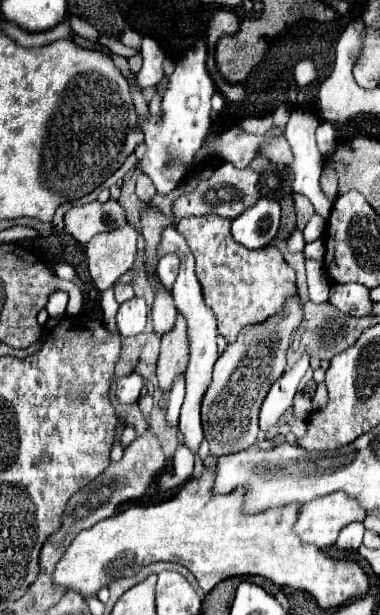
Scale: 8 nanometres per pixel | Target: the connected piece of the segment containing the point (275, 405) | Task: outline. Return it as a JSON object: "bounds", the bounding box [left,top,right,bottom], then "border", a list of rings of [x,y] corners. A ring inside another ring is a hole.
{"bounds":[260,355,310,431],"border":[[[304,355],[292,369],[284,371],[284,375],[270,387],[270,391],[262,403],[262,409],[260,409],[260,429],[262,431],[270,431],[276,425],[276,421],[280,419],[280,415],[292,405],[296,387],[308,367],[310,367],[308,355]]]}

